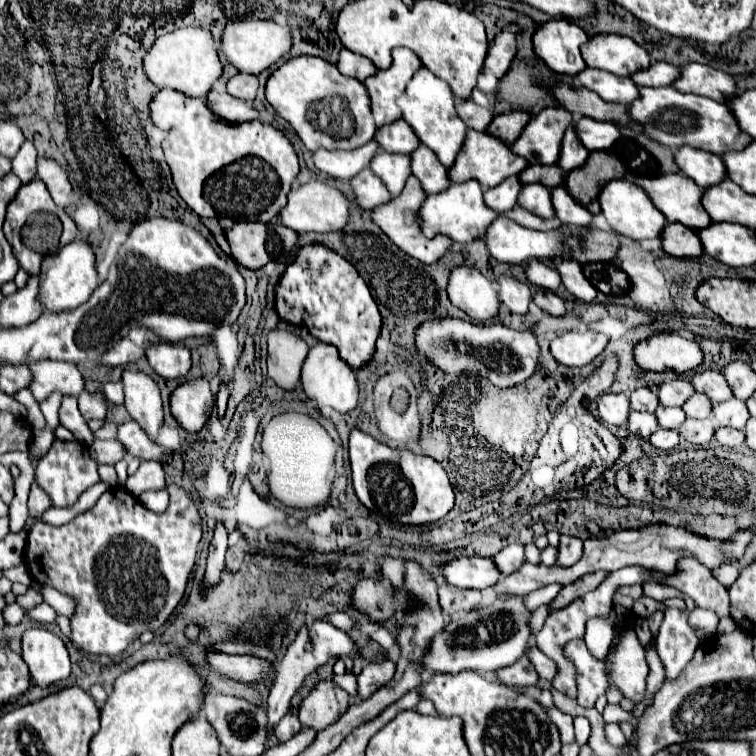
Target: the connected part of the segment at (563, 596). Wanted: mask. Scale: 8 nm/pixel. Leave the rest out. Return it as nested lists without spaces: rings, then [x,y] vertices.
[[[592,572],[592,574],[588,574],[588,576],[582,576],[580,580],[576,580],[576,582],[564,586],[564,588],[558,592],[558,596],[552,600],[550,608],[556,610],[556,608],[568,606],[572,600],[578,600],[580,596],[584,596],[584,594],[596,590],[596,588],[604,582],[606,576],[608,576],[606,572]]]

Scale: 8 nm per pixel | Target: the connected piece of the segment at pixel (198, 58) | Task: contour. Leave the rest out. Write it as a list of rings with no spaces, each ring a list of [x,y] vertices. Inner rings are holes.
[[[180,28],[166,36],[160,36],[152,50],[144,56],[144,70],[148,78],[160,88],[174,88],[188,96],[204,98],[212,90],[212,84],[222,76],[224,66],[220,62],[214,38],[206,28]]]

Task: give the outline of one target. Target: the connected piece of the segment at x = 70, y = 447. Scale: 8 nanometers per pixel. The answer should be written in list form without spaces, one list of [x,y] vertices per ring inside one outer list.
[[[54,440],[52,448],[46,452],[46,456],[36,466],[36,482],[44,488],[44,492],[50,496],[54,508],[70,508],[78,502],[80,494],[88,490],[90,486],[100,482],[98,476],[98,464],[90,456],[88,446],[80,442],[62,442]]]

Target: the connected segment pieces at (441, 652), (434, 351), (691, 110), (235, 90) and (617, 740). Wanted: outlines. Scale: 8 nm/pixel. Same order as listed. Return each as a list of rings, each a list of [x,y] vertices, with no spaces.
[[[498,594],[492,604],[484,604],[474,608],[472,612],[460,612],[438,632],[430,644],[428,654],[424,656],[424,668],[434,672],[496,672],[514,664],[520,656],[524,656],[530,648],[530,618],[532,612],[526,608],[522,596]]]
[[[462,318],[432,320],[414,332],[416,350],[444,374],[476,374],[498,388],[524,382],[538,368],[538,342],[530,332],[518,332],[504,324],[472,324]]]
[[[640,88],[640,98],[630,106],[630,114],[640,122],[646,134],[664,146],[680,148],[684,144],[692,148],[702,148],[714,154],[724,154],[730,150],[744,150],[752,144],[752,136],[740,130],[734,112],[712,98],[676,92],[676,88]]]
[[[236,74],[234,78],[228,80],[228,94],[232,94],[234,98],[252,102],[258,90],[258,78],[252,74]]]
[[[606,724],[605,730],[606,738],[613,746],[622,747],[627,743],[627,739],[625,738],[618,724]]]

